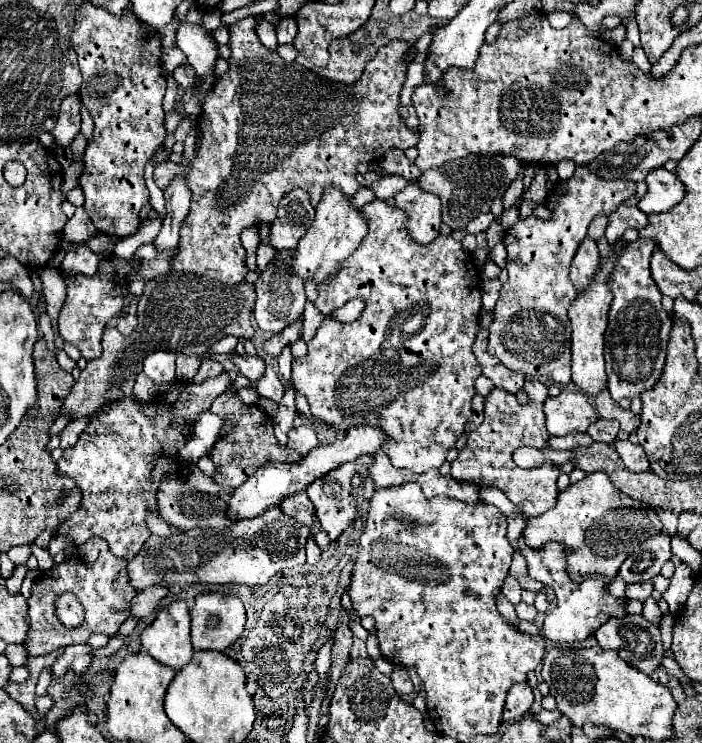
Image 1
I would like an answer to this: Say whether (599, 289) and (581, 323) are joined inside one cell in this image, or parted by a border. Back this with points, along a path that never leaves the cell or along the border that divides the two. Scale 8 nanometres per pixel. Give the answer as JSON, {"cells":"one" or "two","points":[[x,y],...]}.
{"cells":"one","points":[[594,307]]}

